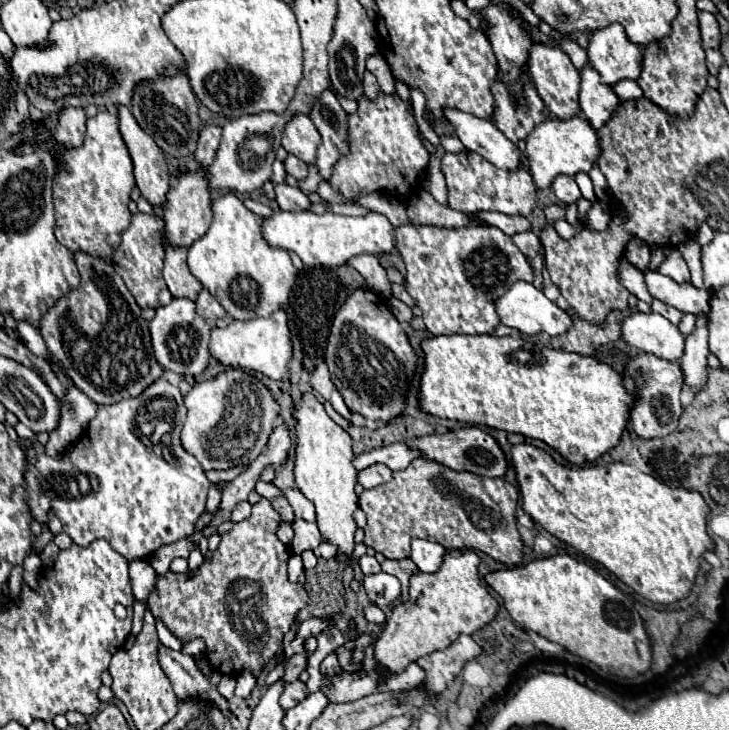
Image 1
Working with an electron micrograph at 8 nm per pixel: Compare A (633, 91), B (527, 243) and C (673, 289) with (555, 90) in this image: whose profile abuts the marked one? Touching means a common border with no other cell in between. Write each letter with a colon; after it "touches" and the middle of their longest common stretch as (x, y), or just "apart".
A: apart
B: apart
C: apart

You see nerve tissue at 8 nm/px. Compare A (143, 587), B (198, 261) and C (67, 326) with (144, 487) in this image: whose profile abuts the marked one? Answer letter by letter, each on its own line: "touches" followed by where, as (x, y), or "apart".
A: touches (139, 559)
B: apart
C: touches (131, 397)

